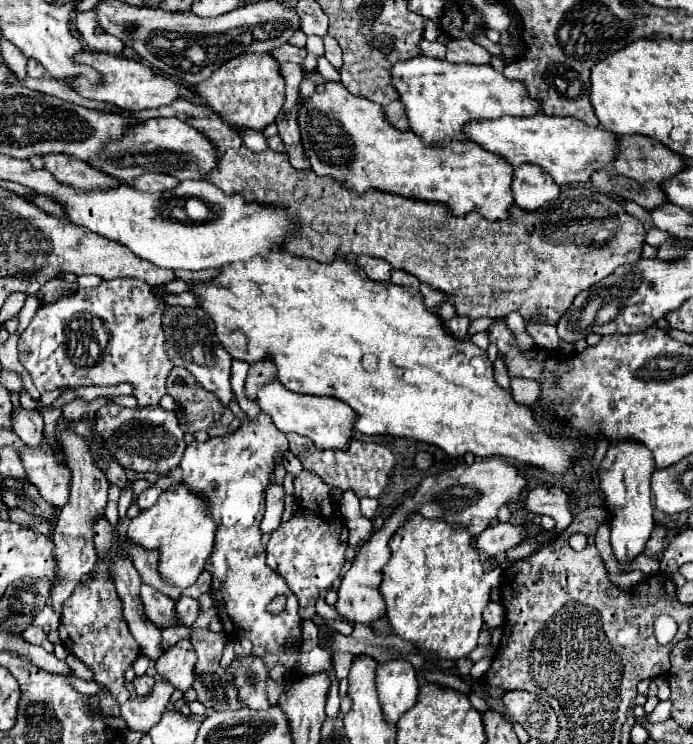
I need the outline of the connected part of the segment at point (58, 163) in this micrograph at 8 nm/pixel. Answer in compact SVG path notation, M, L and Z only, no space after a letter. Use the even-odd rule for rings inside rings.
M66 154L44 156L44 168L56 178L56 182L72 186L74 190L80 190L80 192L108 190L122 184L118 178L112 178L106 172L100 172L90 164L78 158L70 158Z

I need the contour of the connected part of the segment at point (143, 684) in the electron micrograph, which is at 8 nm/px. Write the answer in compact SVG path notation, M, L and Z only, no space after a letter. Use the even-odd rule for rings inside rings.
M148 674L138 676L138 678L134 678L134 688L136 688L136 694L138 694L138 696L150 694L150 690L154 688L154 678L148 676Z

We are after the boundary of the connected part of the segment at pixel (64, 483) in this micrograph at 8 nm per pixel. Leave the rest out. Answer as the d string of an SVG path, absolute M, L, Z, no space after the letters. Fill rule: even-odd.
M44 438L44 444L38 448L24 446L20 458L28 480L40 490L42 498L56 508L66 506L70 498L71 472L64 462L56 462L50 442Z

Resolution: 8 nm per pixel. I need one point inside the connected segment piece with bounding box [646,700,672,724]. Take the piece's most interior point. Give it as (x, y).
(662, 711)

